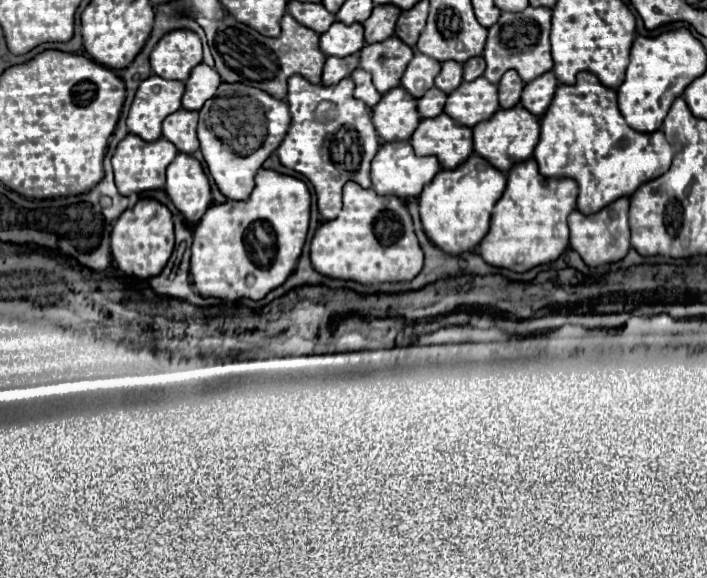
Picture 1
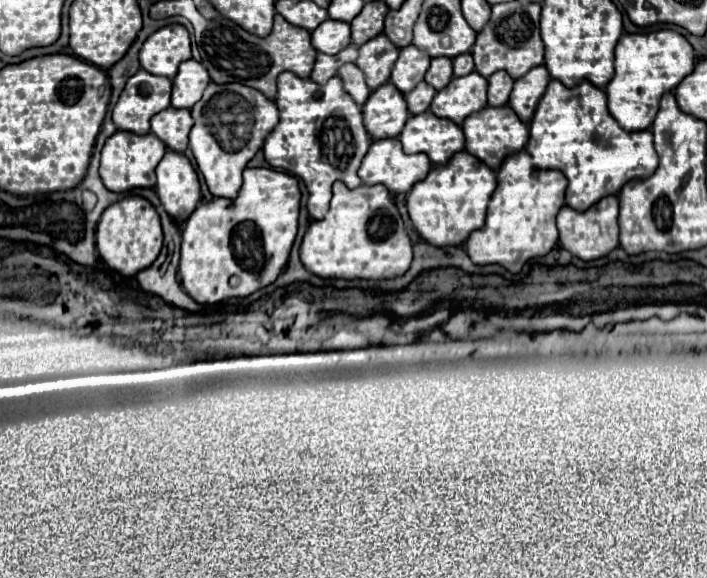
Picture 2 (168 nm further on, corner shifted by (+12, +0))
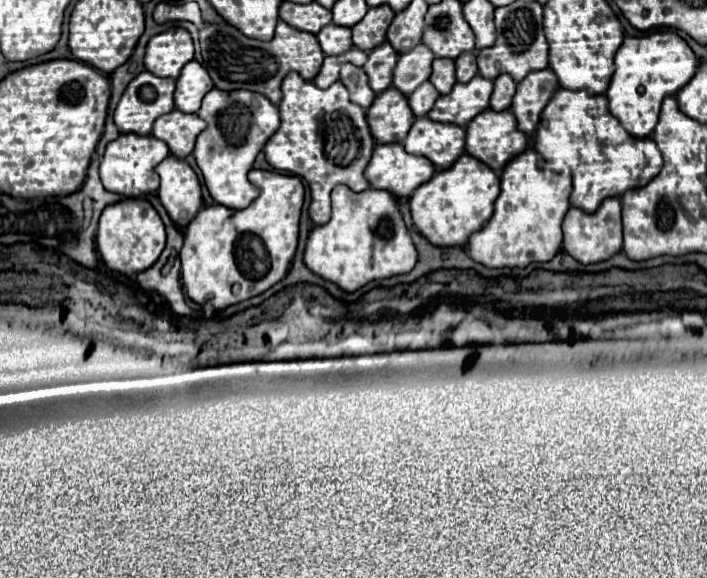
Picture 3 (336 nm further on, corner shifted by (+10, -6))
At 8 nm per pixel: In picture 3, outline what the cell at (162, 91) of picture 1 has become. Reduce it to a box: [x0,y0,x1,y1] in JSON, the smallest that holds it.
[114,70,174,134]

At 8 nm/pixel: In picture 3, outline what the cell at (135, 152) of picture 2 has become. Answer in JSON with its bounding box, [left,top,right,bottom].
[100,134,170,196]

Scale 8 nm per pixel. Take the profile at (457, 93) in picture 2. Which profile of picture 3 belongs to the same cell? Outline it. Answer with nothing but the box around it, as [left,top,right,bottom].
[428,74,494,126]

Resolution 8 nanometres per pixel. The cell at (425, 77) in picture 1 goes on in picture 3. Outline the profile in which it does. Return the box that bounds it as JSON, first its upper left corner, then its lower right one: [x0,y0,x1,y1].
[392,44,434,94]

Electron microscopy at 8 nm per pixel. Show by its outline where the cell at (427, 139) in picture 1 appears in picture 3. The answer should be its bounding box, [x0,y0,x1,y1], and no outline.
[404,118,466,168]

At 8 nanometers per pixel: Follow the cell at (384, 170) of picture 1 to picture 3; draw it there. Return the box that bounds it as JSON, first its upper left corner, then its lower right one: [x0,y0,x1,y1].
[364,144,434,198]

